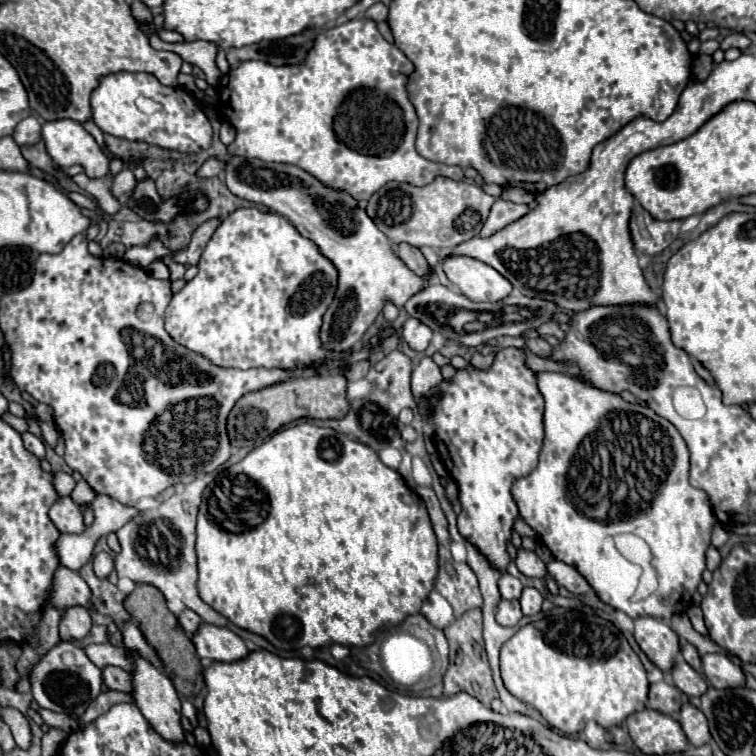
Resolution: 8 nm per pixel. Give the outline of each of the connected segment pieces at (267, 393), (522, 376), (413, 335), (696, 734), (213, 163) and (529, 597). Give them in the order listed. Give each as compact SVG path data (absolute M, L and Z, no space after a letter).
M342 374L328 376L300 376L288 378L274 386L268 386L258 392L244 394L228 416L228 436L230 444L236 448L242 446L258 446L266 438L270 438L282 426L298 420L298 418L344 418L350 410L350 402L346 398L346 378Z
M502 348L492 366L486 370L468 364L464 370L456 370L450 380L440 382L440 392L430 398L432 410L424 420L434 430L436 450L448 468L452 480L458 484L458 500L462 514L458 516L460 534L478 548L478 552L490 562L492 568L506 572L510 556L506 546L512 538L512 526L518 518L518 506L512 498L512 482L530 474L538 466L538 454L544 440L544 400L536 384L536 372L526 364L526 352L522 348Z
M408 318L402 326L402 338L410 344L412 350L424 352L432 340L432 330L418 318Z
M684 700L684 704L682 704L682 728L692 746L702 746L710 740L706 716L688 700Z
M208 158L200 170L196 172L200 178L212 178L212 176L220 176L222 174L222 162L216 158Z
M524 588L522 590L522 596L520 596L520 606L522 606L522 612L524 616L532 616L532 614L538 614L540 608L542 608L542 594L536 590L536 588Z

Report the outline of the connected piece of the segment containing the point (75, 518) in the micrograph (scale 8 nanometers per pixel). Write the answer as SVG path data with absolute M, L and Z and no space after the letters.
M62 496L54 502L54 506L48 512L50 520L54 522L54 526L60 532L84 532L84 520L82 520L82 512L78 508L78 504L70 498L70 496Z

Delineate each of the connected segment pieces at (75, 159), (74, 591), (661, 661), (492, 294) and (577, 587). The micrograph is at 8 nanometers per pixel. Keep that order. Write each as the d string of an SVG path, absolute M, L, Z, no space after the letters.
M50 120L42 124L46 152L56 164L82 164L90 178L108 172L108 156L102 154L94 138L76 120Z
M58 566L52 580L52 590L46 608L68 608L68 606L90 606L90 588L78 576L78 572Z
M640 616L634 620L634 638L660 670L670 670L680 652L680 638L666 622L652 616Z
M444 256L442 270L448 280L474 302L498 302L512 292L512 286L492 266L468 256Z
M560 560L550 562L550 564L548 564L548 572L550 572L550 576L552 576L560 586L564 586L568 592L572 592L572 594L576 594L576 596L588 594L588 592L592 590L590 584L586 582L586 578L580 576L576 568L572 568L572 566L568 566L568 564L560 562Z

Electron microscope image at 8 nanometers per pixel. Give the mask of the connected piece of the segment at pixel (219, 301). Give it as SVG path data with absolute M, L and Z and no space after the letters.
M240 208L222 220L220 228L214 232L210 242L206 244L206 248L200 256L200 262L198 262L198 276L194 280L186 282L186 286L172 296L172 300L166 308L166 332L178 344L206 356L210 362L224 366L224 368L242 368L242 370L246 370L246 368L286 368L286 370L294 370L294 368L302 368L308 364L318 364L324 358L334 358L334 352L322 350L318 332L320 332L322 316L334 298L336 286L338 286L338 270L334 268L334 264L318 250L318 246L312 240L304 238L284 216L280 216L276 212L260 212L256 208Z

